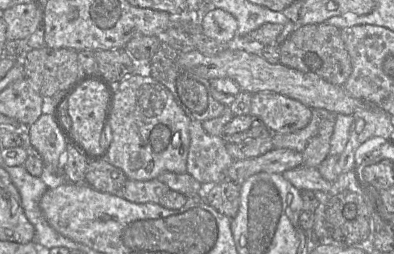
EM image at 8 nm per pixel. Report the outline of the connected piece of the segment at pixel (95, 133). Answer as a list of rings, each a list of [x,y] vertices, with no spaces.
[[[93,80],[80,85],[68,100],[73,136],[84,148],[96,155],[103,152],[101,136],[106,104],[105,87]]]

